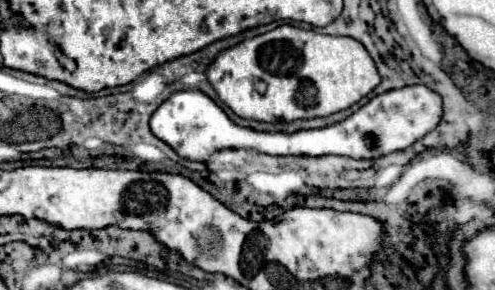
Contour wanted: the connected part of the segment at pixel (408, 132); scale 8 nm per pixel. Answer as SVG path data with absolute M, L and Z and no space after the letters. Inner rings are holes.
M411 85L405 89L391 89L383 95L373 97L367 105L355 111L351 117L327 125L321 129L301 129L295 133L267 133L233 123L225 111L199 89L187 89L173 93L151 117L151 131L165 141L179 157L189 161L209 159L213 153L223 149L257 149L267 155L345 155L353 159L375 159L393 151L407 149L425 133L437 127L441 121L441 97L425 85ZM419 87L419 89L413 89Z

